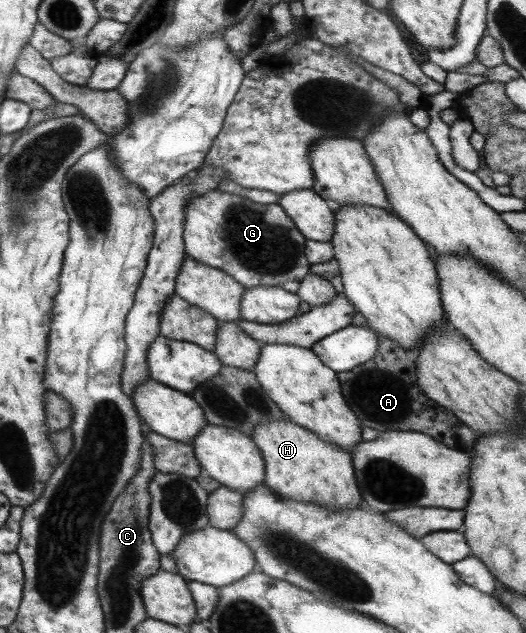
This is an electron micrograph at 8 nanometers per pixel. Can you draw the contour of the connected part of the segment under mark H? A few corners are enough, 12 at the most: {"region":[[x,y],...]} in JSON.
{"region":[[286,419],[250,438],[276,496],[359,508],[348,452]]}

